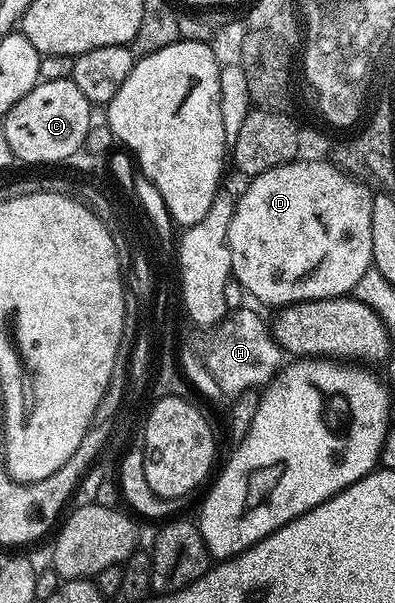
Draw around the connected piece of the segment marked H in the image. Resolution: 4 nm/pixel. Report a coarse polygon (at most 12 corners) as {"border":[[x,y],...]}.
{"border":[[231,310],[181,352],[210,399],[265,388],[284,366],[271,324]]}

